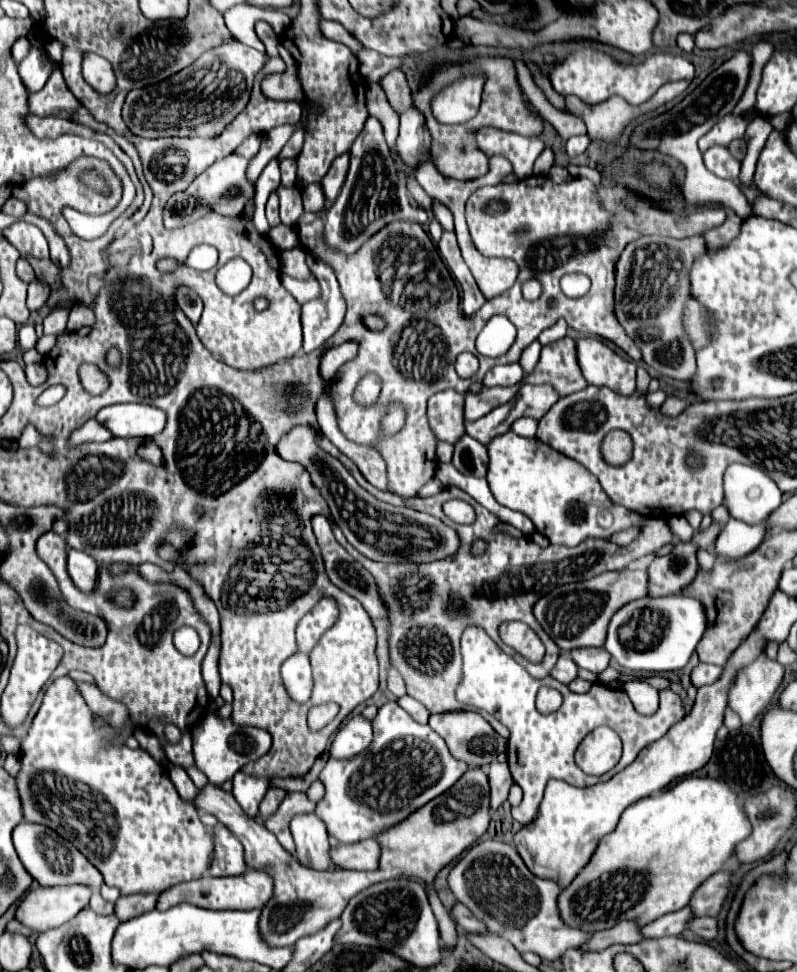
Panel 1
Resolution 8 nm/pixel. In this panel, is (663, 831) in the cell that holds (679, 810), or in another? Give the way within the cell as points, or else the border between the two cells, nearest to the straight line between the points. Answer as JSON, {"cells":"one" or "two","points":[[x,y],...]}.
{"cells":"one","points":[[668,821]]}

